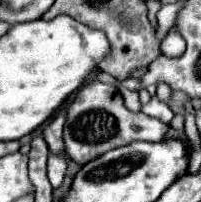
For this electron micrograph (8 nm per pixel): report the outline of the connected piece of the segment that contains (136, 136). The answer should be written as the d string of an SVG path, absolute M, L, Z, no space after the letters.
M89 81L83 89L77 91L75 99L67 107L67 121L65 121L65 147L67 157L85 165L99 155L129 145L129 141L163 141L169 127L155 117L145 113L133 113L123 105L123 97L113 85L105 85L101 81Z

